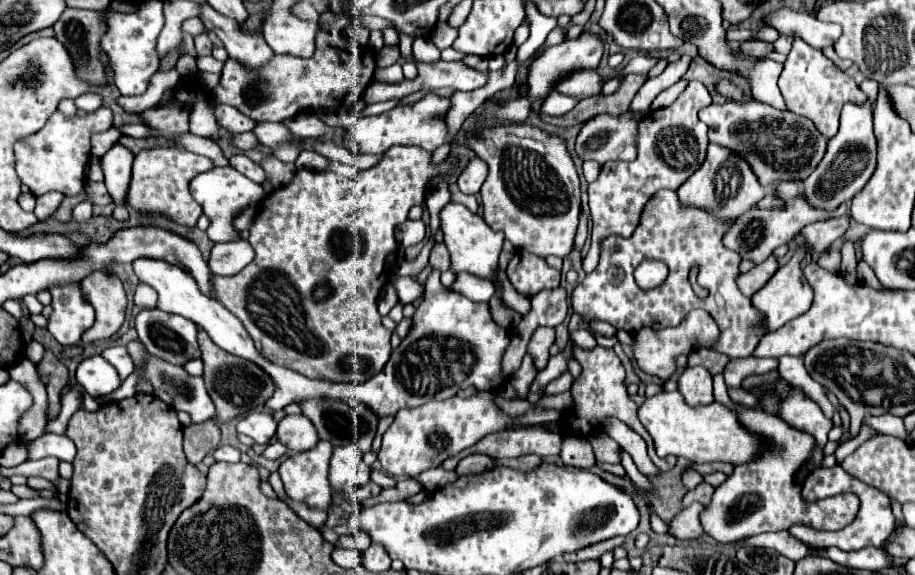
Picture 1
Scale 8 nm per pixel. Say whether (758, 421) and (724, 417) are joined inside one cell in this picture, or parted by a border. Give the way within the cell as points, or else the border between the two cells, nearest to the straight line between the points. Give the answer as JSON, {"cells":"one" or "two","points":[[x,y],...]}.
{"cells":"two","points":[[734,467],[740,464],[749,464],[767,451],[783,452],[783,446],[773,441],[773,439],[750,432],[740,422],[739,412],[736,409]]}

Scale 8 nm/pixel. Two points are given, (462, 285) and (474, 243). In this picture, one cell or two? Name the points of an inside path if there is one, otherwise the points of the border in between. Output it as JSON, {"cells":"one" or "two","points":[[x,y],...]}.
{"cells":"two","points":[[458,275],[460,272],[467,272],[468,274],[478,276],[478,278],[484,278],[484,280],[492,282],[495,289],[498,290]]}

